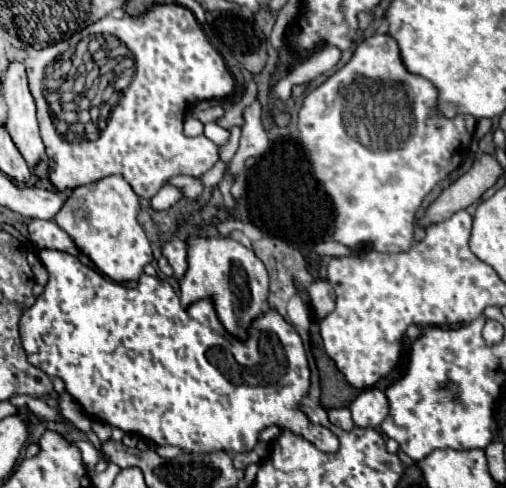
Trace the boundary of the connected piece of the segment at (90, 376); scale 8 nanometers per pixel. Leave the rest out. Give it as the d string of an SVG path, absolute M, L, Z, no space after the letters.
M40 250L38 258L42 260L42 264L46 266L50 280L44 288L44 292L38 296L38 300L34 302L32 308L28 308L22 318L20 318L20 338L22 338L22 346L28 354L28 362L34 364L36 368L44 370L48 376L56 376L62 378L66 384L68 394L82 406L82 410L90 416L90 418L100 418L110 426L116 426L124 432L136 432L152 442L156 442L158 446L164 444L172 444L172 446L180 446L184 452L212 452L212 450L226 450L226 452L248 452L256 446L258 436L264 428L276 424L280 428L288 428L300 436L304 436L308 442L312 442L316 448L320 448L322 452L336 452L338 450L338 440L336 436L322 426L312 424L306 414L300 412L298 404L300 400L308 394L310 388L310 380L304 380L304 376L310 376L310 372L304 372L304 368L280 368L280 380L264 380L264 384L244 384L244 380L232 380L232 376L228 376L228 372L224 372L224 368L216 368L216 364L212 364L212 360L208 360L208 356L204 356L204 328L222 328L216 310L212 306L210 300L198 300L194 302L190 308L182 308L178 294L174 292L174 288L158 278L158 276L148 276L142 274L138 278L138 284L134 288L128 288L124 284L118 284L106 276L102 276L98 270L84 266L76 256L66 254L66 252L52 252L52 250Z

